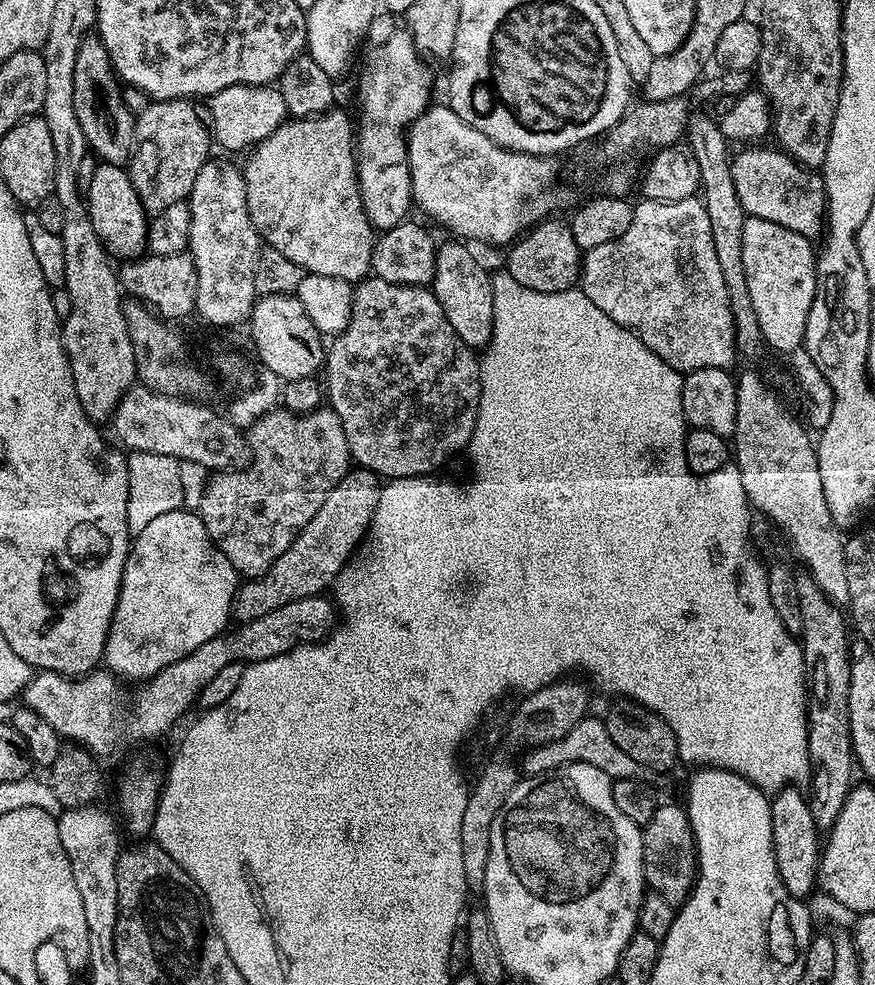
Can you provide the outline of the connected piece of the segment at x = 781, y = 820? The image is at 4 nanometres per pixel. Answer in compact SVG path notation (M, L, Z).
M795 787L781 788L771 797L772 841L774 842L774 858L778 866L778 874L791 896L808 898L818 884L818 869L822 851L822 840L818 838L818 829L814 822L814 814L810 814L805 793L795 792Z

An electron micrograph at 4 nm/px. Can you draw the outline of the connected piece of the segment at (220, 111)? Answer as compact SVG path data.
M230 86L210 97L209 104L212 105L209 106L208 112L206 108L206 116L210 121L210 135L217 145L221 144L228 152L243 153L249 146L261 144L274 134L274 130L278 130L280 124L289 119L288 107L279 87L276 86Z

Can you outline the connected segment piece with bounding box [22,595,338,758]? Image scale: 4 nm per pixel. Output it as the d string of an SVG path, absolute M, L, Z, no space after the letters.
M318 595L302 598L298 602L286 602L286 606L278 606L278 610L270 610L270 614L262 614L262 618L241 623L240 629L233 636L228 636L229 634L215 636L210 642L198 646L198 650L186 654L186 658L161 670L151 680L143 681L133 696L126 689L120 688L121 681L107 670L93 670L87 676L75 678L57 672L37 671L32 681L24 687L23 707L34 710L34 714L39 714L41 718L46 718L46 722L50 722L50 726L54 726L54 730L65 741L86 748L97 757L103 758L111 752L118 751L119 748L130 747L135 740L152 740L155 736L162 735L199 698L200 691L211 680L218 679L235 660L257 664L292 652L302 644L318 644L321 640L327 640L337 627L338 609L331 599L324 599L328 598Z

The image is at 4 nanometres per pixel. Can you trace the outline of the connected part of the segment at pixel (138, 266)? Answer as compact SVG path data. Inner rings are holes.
M179 252L169 256L145 254L135 260L121 263L118 268L120 287L129 297L148 305L157 316L180 322L183 316L192 316L198 298L198 270L191 255Z

